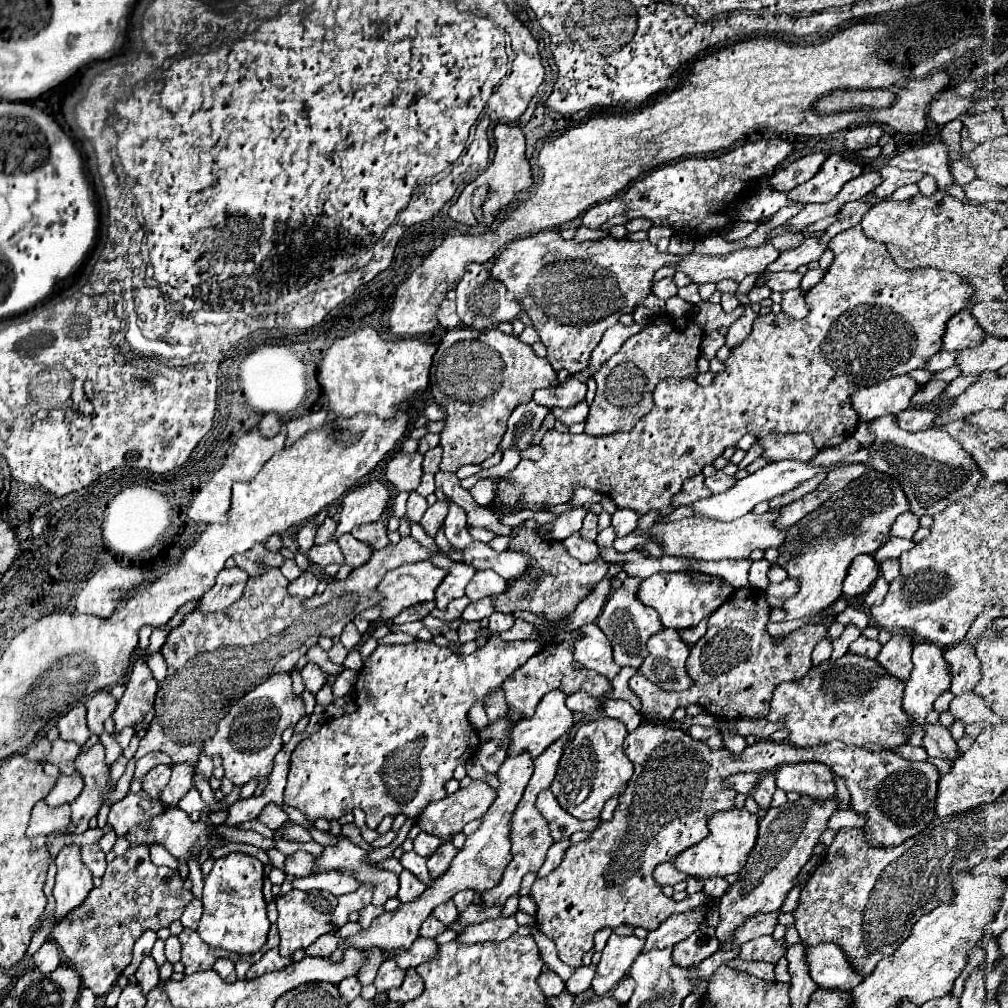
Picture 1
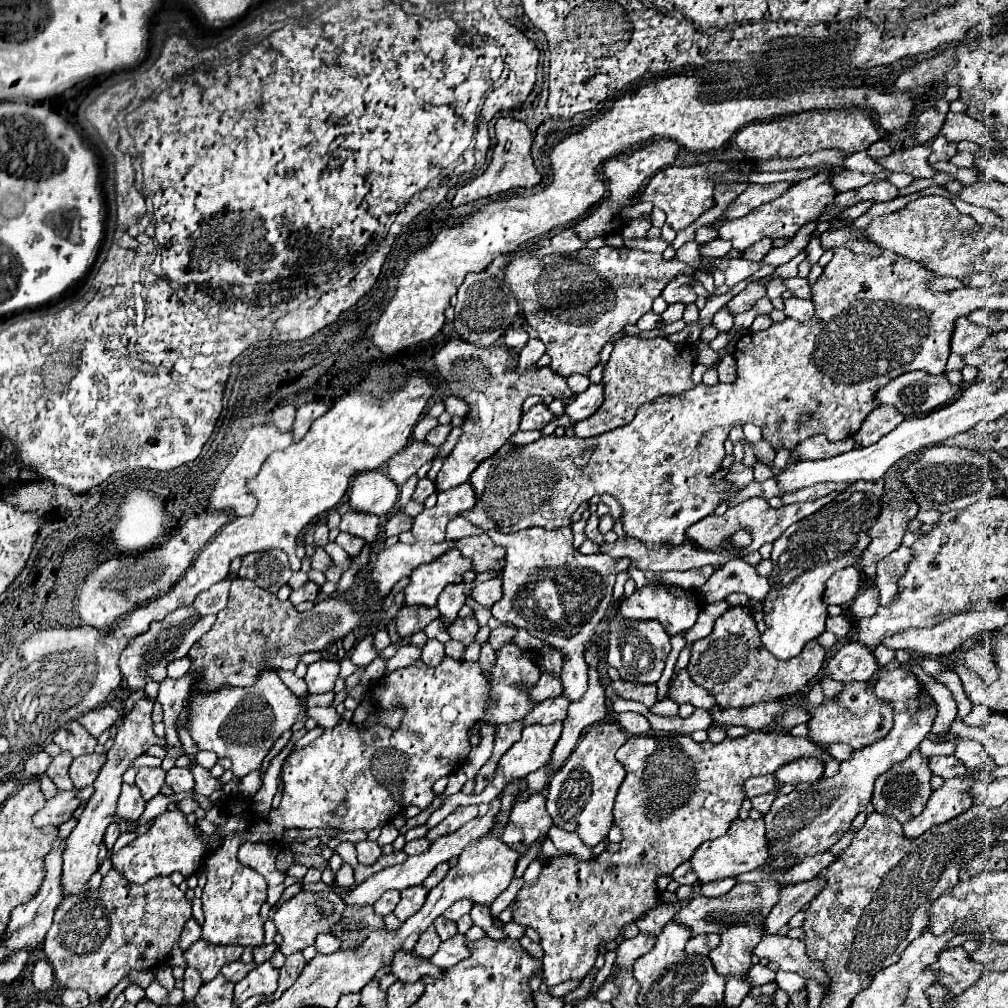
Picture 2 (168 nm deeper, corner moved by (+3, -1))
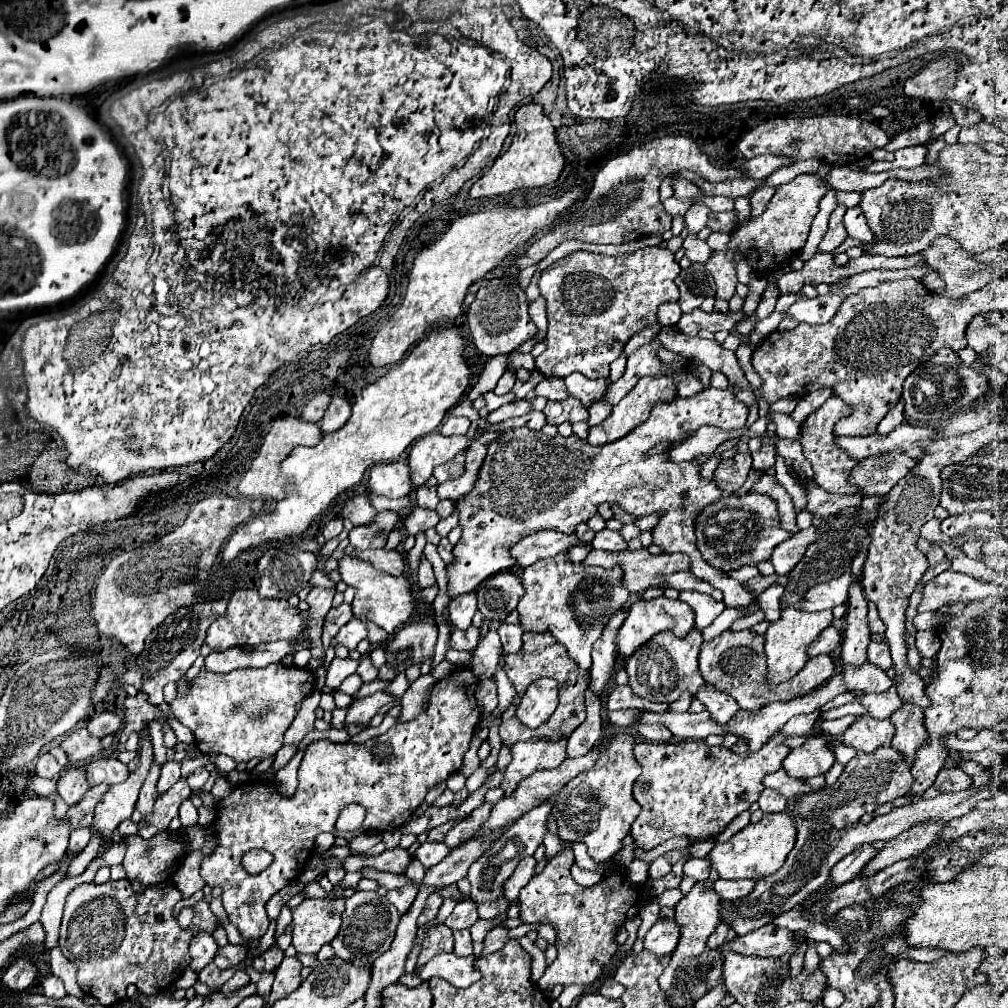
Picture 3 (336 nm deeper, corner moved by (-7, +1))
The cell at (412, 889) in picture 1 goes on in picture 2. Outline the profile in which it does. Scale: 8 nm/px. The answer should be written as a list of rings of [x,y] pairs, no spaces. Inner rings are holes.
[[[422,885],[404,889],[404,891],[402,891],[402,901],[398,903],[394,915],[396,915],[400,921],[406,921],[408,917],[412,917],[414,913],[420,911],[420,905],[424,905],[426,895],[428,895],[428,889],[424,889]]]

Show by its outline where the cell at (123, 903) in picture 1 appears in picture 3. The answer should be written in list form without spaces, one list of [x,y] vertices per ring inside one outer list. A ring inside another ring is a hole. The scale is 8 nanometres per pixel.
[[[128,879],[108,881],[104,885],[82,883],[74,887],[72,893],[66,897],[58,943],[62,947],[62,953],[72,963],[78,965],[80,989],[86,995],[92,995],[100,1005],[106,1005],[106,1007],[120,1003],[126,997],[126,987],[130,983],[134,983],[144,995],[154,995],[168,989],[190,965],[190,955],[188,955],[190,939],[200,931],[212,933],[214,927],[218,925],[218,919],[210,911],[208,903],[198,901],[196,905],[192,905],[194,917],[192,917],[190,927],[182,929],[178,925],[178,919],[174,917],[174,907],[178,901],[182,901],[182,893],[172,883],[168,883],[164,889],[160,885],[144,887],[144,891],[140,893],[134,893],[132,883]]]

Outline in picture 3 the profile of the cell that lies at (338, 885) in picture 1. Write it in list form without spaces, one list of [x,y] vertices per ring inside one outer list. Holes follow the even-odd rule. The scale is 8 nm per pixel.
[[[284,905],[281,912],[276,920],[277,926],[275,931],[275,938],[278,938],[285,932],[286,927],[292,922],[291,910],[287,905]]]

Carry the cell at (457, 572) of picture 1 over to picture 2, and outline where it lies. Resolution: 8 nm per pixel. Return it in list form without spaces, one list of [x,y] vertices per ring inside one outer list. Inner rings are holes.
[[[464,583],[460,585],[450,585],[448,589],[444,589],[444,593],[438,599],[438,611],[444,619],[448,619],[450,623],[454,623],[458,619],[458,611],[462,609],[466,597],[464,597]]]

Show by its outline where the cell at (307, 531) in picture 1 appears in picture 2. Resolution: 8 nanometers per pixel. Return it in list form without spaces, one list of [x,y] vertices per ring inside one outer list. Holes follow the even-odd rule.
[[[320,547],[320,549],[316,549],[316,553],[314,553],[314,557],[312,557],[312,569],[316,569],[316,571],[326,571],[328,567],[332,565],[332,559],[330,559],[330,555]]]

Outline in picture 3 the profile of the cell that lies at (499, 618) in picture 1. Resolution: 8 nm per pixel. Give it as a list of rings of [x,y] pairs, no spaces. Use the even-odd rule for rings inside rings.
[[[502,623],[498,627],[498,635],[502,639],[504,653],[518,653],[522,647],[522,629],[518,625],[506,625]]]

